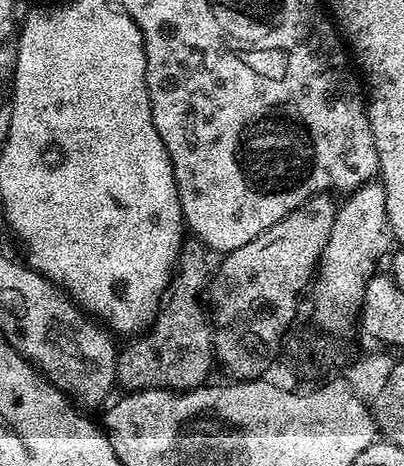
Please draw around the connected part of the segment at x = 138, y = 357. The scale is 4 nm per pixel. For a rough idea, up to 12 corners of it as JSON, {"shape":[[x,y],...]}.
{"shape":[[185,241],[151,326],[114,358],[128,392],[196,390],[214,367],[202,295],[215,250]]}

